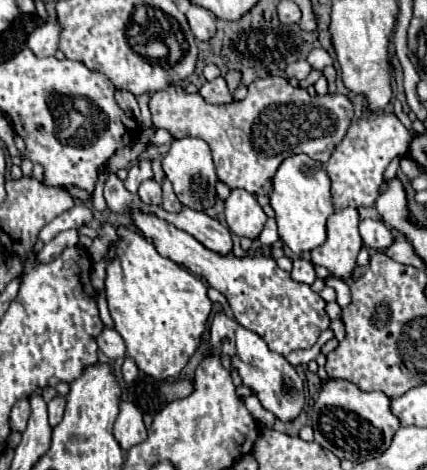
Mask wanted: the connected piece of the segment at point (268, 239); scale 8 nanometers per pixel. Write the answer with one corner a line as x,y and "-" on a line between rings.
273,217
267,219
265,229
263,229
261,235
259,235
259,241
261,241
263,245
273,245
275,241
279,241
279,235
277,235
277,223
275,223

